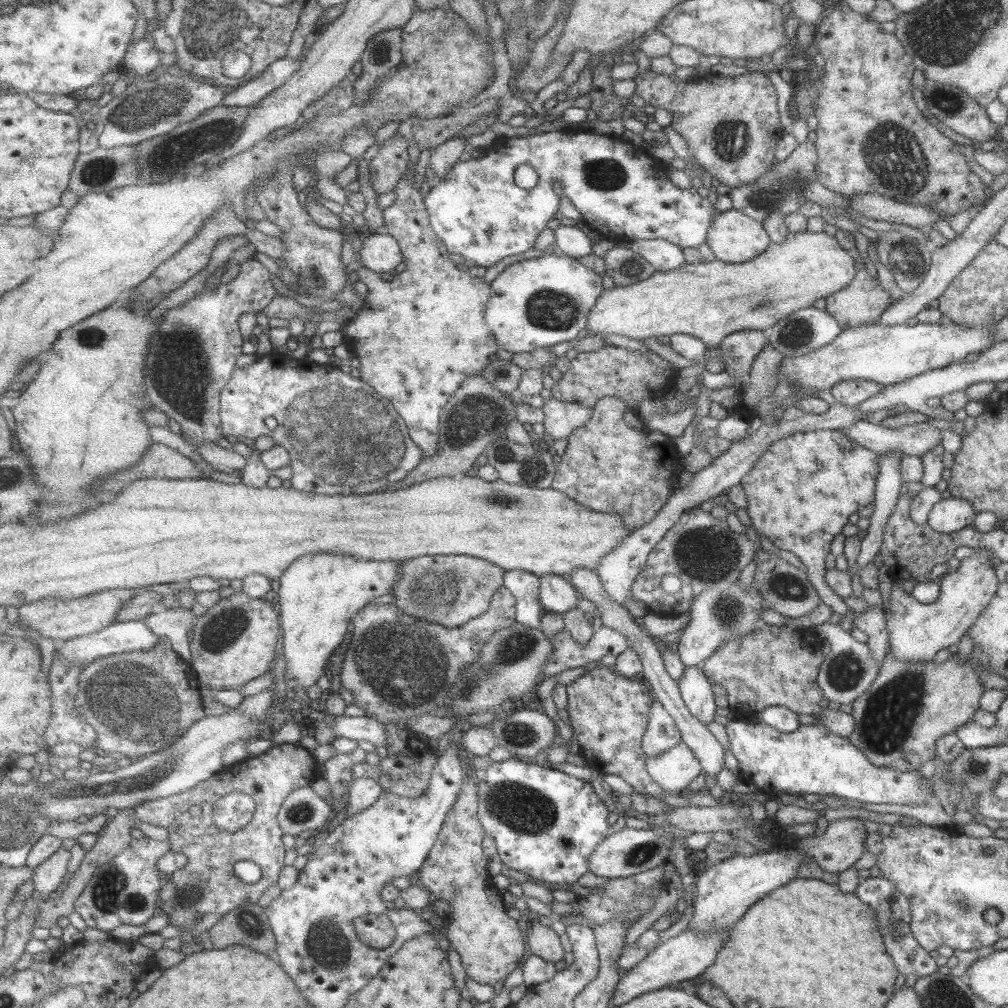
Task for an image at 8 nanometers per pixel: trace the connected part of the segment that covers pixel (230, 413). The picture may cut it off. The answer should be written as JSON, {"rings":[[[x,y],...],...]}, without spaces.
{"rings":[[[275,351],[272,354],[259,356],[258,360],[247,369],[238,368],[236,370],[231,384],[223,393],[223,430],[225,437],[249,437],[256,442],[260,436],[269,436],[274,438],[276,444],[285,446],[291,452],[293,458],[292,465],[295,468],[295,477],[292,480],[293,488],[301,492],[314,492],[315,494],[330,496],[378,493],[386,488],[386,486],[392,487],[397,484],[396,482],[406,480],[408,474],[414,472],[422,464],[422,461],[424,461],[424,449],[412,438],[411,429],[407,421],[401,416],[398,408],[396,408],[396,405],[390,399],[381,395],[370,384],[367,384],[366,381],[354,378],[352,374],[346,374],[346,372],[340,370],[340,367],[333,365],[331,362],[327,365],[320,365],[310,362],[306,358],[299,360],[290,359],[282,351]]]}

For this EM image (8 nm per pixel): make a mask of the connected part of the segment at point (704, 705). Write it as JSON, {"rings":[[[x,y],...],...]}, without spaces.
{"rings":[[[686,666],[684,676],[678,680],[678,687],[692,716],[705,725],[714,721],[714,715],[720,711],[714,703],[712,682],[704,674],[702,666]]]}

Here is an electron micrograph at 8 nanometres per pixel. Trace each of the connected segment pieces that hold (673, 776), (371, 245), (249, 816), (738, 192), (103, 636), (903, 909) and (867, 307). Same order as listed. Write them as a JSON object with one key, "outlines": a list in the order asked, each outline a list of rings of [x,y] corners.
{"outlines":[[[[680,741],[668,750],[645,758],[646,770],[666,793],[679,793],[701,775],[701,764],[692,749]]],[[[387,230],[364,237],[361,256],[366,267],[383,277],[389,277],[406,260],[401,242]]],[[[242,791],[230,793],[216,803],[216,824],[228,833],[239,832],[254,820],[257,808],[258,803],[252,795]]],[[[806,140],[799,143],[795,150],[778,164],[772,165],[770,171],[764,173],[762,177],[754,183],[745,184],[731,189],[728,193],[732,199],[732,209],[743,212],[746,216],[763,223],[772,212],[782,212],[784,215],[792,214],[799,210],[800,206],[807,202],[804,197],[804,188],[817,180],[816,172],[819,155],[816,145],[812,141]]],[[[132,620],[128,622],[115,622],[112,626],[109,626],[106,630],[102,630],[97,634],[90,636],[82,636],[68,642],[62,642],[58,644],[57,650],[62,652],[64,660],[68,660],[70,664],[84,664],[89,665],[101,657],[107,657],[110,655],[119,655],[122,653],[131,653],[134,651],[148,651],[156,645],[162,637],[158,637],[142,620]]],[[[882,876],[878,878],[868,878],[861,880],[856,890],[856,897],[873,909],[876,915],[876,924],[878,930],[884,938],[884,946],[888,950],[888,954],[892,956],[894,965],[899,974],[907,977],[909,974],[915,974],[918,978],[936,973],[939,969],[936,954],[922,948],[914,933],[912,933],[912,915],[910,911],[909,899],[901,894],[896,888],[894,882],[890,882]]],[[[856,260],[856,275],[848,286],[825,298],[828,311],[843,329],[871,324],[892,304],[878,276],[868,273],[866,265]]]]}

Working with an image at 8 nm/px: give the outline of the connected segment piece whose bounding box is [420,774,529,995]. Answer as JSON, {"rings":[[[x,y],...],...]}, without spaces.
{"rings":[[[468,774],[464,779],[465,784],[462,786],[462,792],[460,792],[454,808],[446,816],[446,824],[444,824],[439,842],[422,868],[420,880],[437,899],[444,899],[452,907],[450,908],[451,913],[447,915],[450,917],[450,921],[445,926],[449,941],[462,956],[462,962],[469,977],[479,984],[489,984],[499,995],[502,994],[510,974],[523,967],[524,958],[528,954],[529,942],[526,942],[521,920],[516,920],[508,914],[504,894],[494,882],[495,877],[490,874],[490,856],[484,850],[484,838],[487,836],[487,830],[484,829],[482,818],[480,818],[481,784],[474,776],[468,776]]]}

